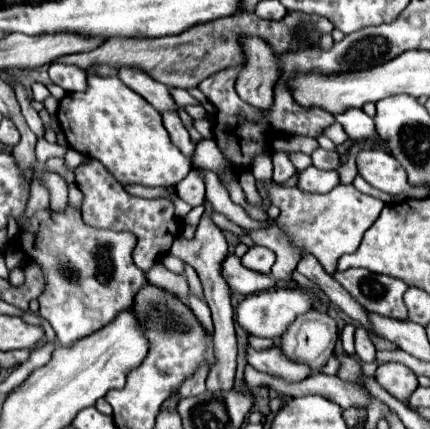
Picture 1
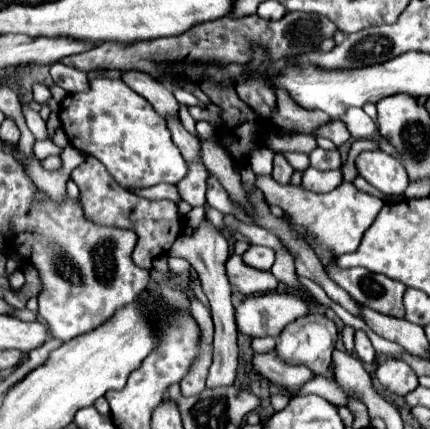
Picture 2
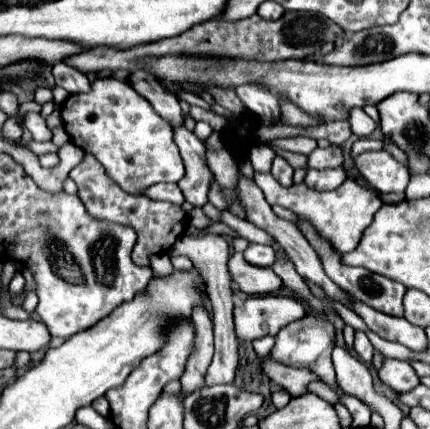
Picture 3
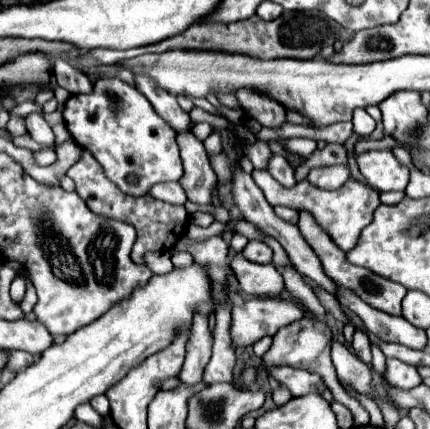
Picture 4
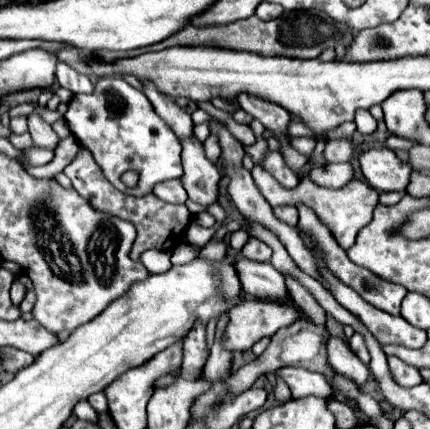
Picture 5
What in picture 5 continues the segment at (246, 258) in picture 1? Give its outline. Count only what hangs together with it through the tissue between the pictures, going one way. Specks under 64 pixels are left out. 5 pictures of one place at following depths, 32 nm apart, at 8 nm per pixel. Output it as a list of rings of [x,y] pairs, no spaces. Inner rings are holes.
[[[248,238],[246,246],[242,248],[242,254],[248,260],[256,260],[256,262],[268,262],[272,256],[272,248],[268,248],[268,244],[264,244],[258,238]]]

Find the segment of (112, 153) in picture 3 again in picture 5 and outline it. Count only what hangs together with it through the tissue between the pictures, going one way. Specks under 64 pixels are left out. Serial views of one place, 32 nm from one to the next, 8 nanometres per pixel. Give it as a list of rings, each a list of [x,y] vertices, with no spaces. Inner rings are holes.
[[[120,76],[100,78],[92,94],[76,94],[68,104],[64,118],[80,146],[92,152],[108,182],[124,194],[144,196],[152,192],[154,184],[182,176],[180,140],[176,140],[176,134],[172,134],[164,120],[154,112],[150,100]],[[126,170],[138,172],[140,180],[136,188],[126,188],[120,182],[120,176]]]

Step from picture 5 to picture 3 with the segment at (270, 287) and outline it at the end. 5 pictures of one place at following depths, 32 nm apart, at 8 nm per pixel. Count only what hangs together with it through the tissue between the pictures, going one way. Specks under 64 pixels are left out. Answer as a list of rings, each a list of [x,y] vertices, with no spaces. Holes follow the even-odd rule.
[[[232,254],[228,264],[232,282],[238,286],[238,290],[254,296],[266,296],[266,294],[278,294],[282,288],[280,278],[272,268],[256,268],[254,264],[248,264],[242,254]]]

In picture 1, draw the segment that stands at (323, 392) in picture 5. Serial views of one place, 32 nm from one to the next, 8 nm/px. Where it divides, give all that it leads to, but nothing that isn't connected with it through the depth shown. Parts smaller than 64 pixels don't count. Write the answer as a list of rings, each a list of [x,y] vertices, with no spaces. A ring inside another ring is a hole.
[[[276,346],[268,348],[268,350],[262,350],[262,352],[258,352],[254,348],[248,348],[248,364],[254,366],[256,370],[264,372],[264,374],[288,380],[290,384],[306,380],[312,374],[312,370],[308,366],[294,364],[294,362],[286,360]]]

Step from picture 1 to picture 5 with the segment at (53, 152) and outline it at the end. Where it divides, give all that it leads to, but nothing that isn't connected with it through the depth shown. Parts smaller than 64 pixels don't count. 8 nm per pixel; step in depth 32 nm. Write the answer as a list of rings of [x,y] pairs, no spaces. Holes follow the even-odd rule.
[[[26,132],[21,135],[16,135],[11,133],[8,139],[13,144],[13,146],[16,147],[17,149],[24,149],[35,146],[29,132]]]

